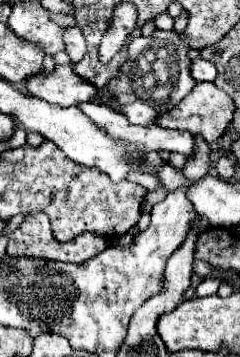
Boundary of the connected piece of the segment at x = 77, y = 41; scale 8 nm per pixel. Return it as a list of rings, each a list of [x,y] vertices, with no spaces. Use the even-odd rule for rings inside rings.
[[[74,26],[74,28],[66,28],[64,32],[64,42],[66,42],[66,52],[70,54],[72,62],[80,62],[86,54],[86,40],[82,36],[82,32]]]

